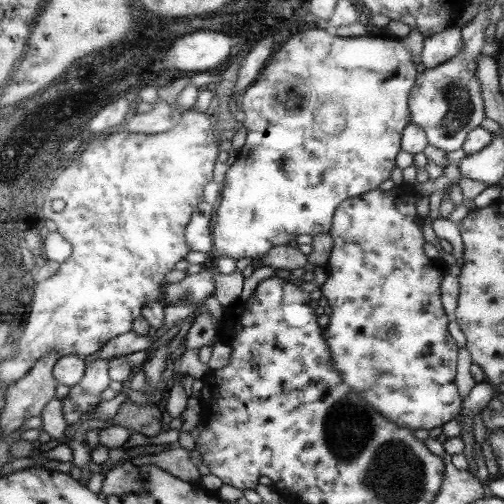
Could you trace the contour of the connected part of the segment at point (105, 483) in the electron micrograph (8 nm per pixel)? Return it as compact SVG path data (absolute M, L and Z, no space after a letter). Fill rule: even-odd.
M124 462L104 474L99 495L121 496L122 493L140 492L140 490L142 490L142 478L137 467Z

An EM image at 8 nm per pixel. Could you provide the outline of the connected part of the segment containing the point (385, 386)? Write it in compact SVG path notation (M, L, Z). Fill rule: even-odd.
M411 184L395 185L391 190L380 191L378 188L369 192L364 192L359 196L351 197L343 200L335 208L332 218L332 225L329 229L329 236L333 241L333 246L328 256L325 267L328 268L327 279L320 286L322 293L322 303L327 304L331 308L329 322L326 327L322 328L321 336L329 348L329 360L333 363L335 372L341 378L343 384L347 384L349 388L353 388L355 396L362 398L363 402L371 404L371 408L375 408L381 416L385 416L389 422L400 426L407 427L410 430L417 428L441 427L445 422L453 418L457 418L460 414L462 406L462 398L457 395L454 378L456 374L457 348L453 338L447 331L447 318L439 301L439 285L443 277L444 264L433 259L425 257L422 245L426 242L425 235L419 230L418 225L421 220L415 212L414 201L420 197L419 193Z

